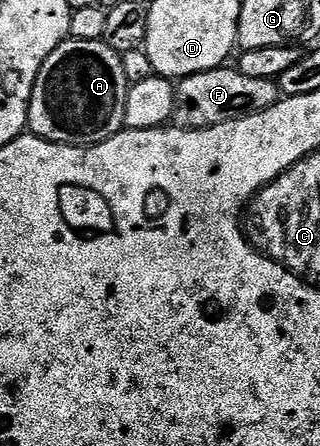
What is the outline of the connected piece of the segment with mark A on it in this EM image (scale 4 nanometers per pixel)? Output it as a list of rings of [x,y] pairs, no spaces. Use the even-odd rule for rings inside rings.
[[[68,39],[45,59],[35,80],[27,112],[27,129],[58,145],[86,147],[123,132],[128,91],[121,54],[101,41]]]

